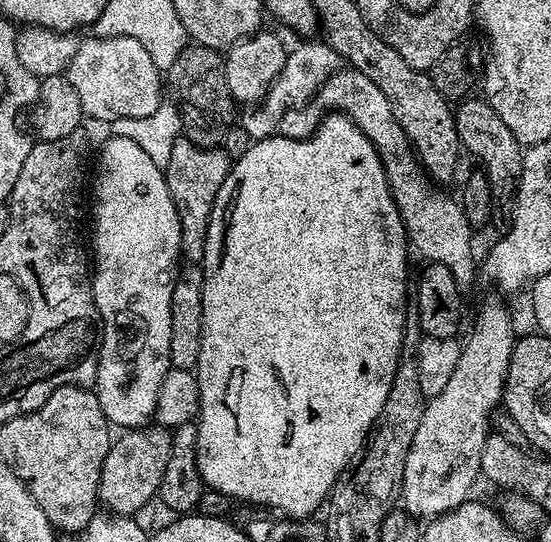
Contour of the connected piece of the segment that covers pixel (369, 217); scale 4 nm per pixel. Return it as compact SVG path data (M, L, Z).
M331 113L315 128L308 139L284 139L272 137L261 139L250 144L251 148L240 159L236 158L231 164L231 171L225 177L217 197L213 201L213 213L209 217L207 236L205 237L205 257L201 264L203 269L203 316L201 317L201 353L195 366L195 376L199 378L199 413L197 416L197 469L201 473L204 484L210 490L220 491L231 498L232 501L244 499L247 503L260 503L263 507L272 507L280 511L280 516L291 521L298 521L314 516L315 510L322 508L328 502L335 482L341 473L355 460L355 456L363 447L371 426L377 421L377 413L381 413L381 405L385 405L385 397L389 397L389 389L393 385L393 377L397 373L399 354L403 348L403 332L408 326L407 311L409 315L409 287L407 291L407 251L409 240L407 230L401 221L401 213L393 201L393 193L389 189L387 174L383 168L381 157L369 137L361 129L357 129L354 121L342 113Z

